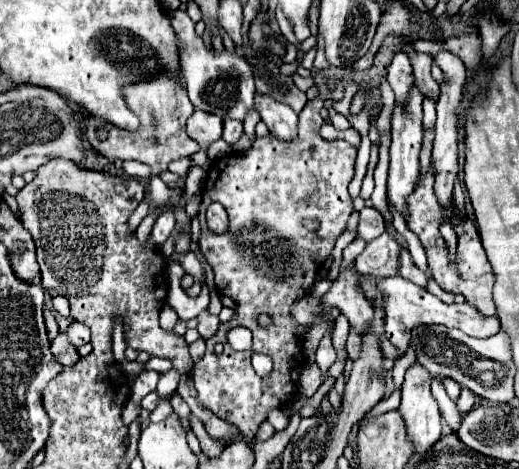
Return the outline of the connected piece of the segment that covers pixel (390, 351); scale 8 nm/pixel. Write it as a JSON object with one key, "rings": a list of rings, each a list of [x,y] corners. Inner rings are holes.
{"rings":[[[381,336],[381,352],[383,352],[383,358],[393,360],[393,362],[401,358],[401,354],[399,354],[397,346],[393,346],[393,344],[389,342],[389,338],[385,338],[385,336]]]}

